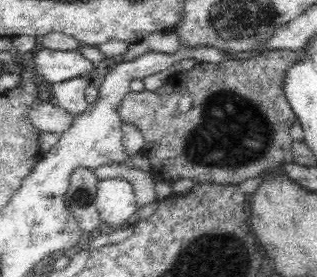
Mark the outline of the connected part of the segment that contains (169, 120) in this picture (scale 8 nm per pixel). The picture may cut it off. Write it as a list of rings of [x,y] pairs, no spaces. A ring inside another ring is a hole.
[[[276,50],[265,51],[257,57],[249,57],[249,59],[241,60],[227,60],[221,64],[215,63],[198,63],[186,73],[175,73],[168,78],[168,81],[163,86],[159,87],[159,90],[155,92],[142,91],[141,93],[134,93],[129,91],[123,101],[119,103],[117,107],[117,114],[120,117],[122,123],[133,124],[141,130],[143,137],[145,138],[145,145],[141,149],[140,157],[149,159],[152,166],[156,167],[156,179],[166,184],[172,185],[179,181],[179,179],[191,179],[194,183],[215,183],[215,184],[241,184],[242,182],[261,177],[271,170],[279,168],[285,163],[293,162],[292,145],[294,139],[289,133],[291,125],[297,120],[293,114],[291,106],[289,106],[288,100],[285,98],[284,81],[285,73],[293,67],[293,63],[297,63],[299,53],[291,50]],[[181,99],[189,99],[191,103],[191,109],[189,111],[181,111],[179,109],[179,103]]]

